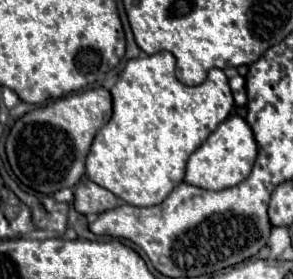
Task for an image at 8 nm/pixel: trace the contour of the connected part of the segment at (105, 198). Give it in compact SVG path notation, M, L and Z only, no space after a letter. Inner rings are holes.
M85 175L73 187L73 195L75 195L75 209L81 215L99 215L99 213L115 209L119 205L119 199L111 191L93 183Z

